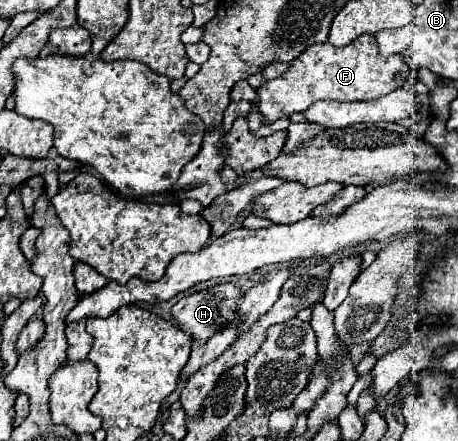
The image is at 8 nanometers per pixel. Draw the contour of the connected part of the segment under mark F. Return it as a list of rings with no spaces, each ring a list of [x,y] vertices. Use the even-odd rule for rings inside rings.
[[[372,34],[358,36],[352,44],[342,48],[332,46],[330,42],[314,44],[308,52],[302,52],[292,64],[292,68],[258,88],[258,110],[264,124],[272,124],[282,116],[308,110],[310,104],[318,100],[338,100],[338,102],[356,102],[356,100],[374,100],[382,98],[400,86],[404,86],[408,74],[412,72],[404,58],[392,54],[388,58],[380,56],[376,38]]]

